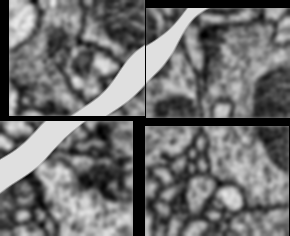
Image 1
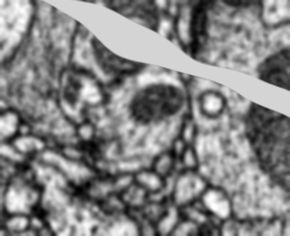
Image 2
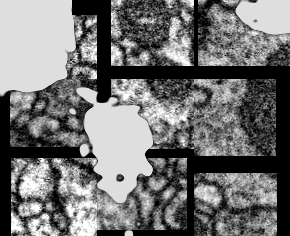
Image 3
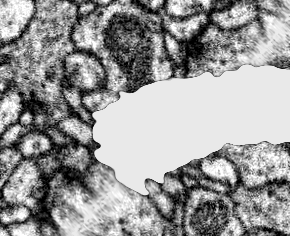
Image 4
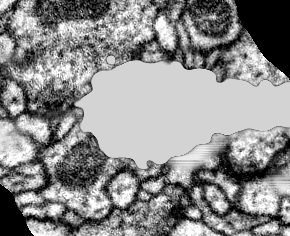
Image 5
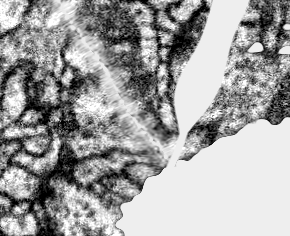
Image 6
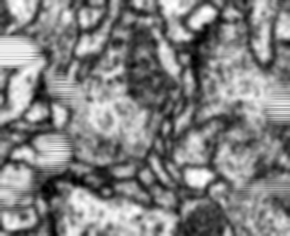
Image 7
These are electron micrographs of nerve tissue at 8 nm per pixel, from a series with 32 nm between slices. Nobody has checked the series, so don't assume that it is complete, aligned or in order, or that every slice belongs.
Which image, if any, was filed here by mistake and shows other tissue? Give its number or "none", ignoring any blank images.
none

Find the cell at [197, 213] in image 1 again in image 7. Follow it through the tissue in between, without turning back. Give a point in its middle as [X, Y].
[196, 150]

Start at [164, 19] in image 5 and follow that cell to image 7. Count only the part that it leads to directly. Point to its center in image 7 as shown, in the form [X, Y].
[199, 179]

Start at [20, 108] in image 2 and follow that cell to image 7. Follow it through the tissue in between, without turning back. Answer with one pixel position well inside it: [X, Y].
[55, 31]

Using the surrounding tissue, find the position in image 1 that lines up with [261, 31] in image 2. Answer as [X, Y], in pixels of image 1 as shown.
[270, 51]

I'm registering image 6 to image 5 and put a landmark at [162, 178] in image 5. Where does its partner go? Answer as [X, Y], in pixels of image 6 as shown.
[72, 105]

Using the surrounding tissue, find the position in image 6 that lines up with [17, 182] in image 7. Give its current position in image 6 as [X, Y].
[14, 188]

